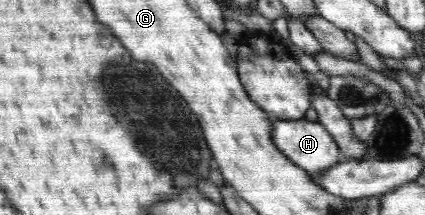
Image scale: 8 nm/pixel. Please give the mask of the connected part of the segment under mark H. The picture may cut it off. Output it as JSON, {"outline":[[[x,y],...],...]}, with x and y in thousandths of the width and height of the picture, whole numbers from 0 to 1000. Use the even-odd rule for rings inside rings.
{"outline":[[[718,549],[704,558],[647,553],[640,600],[638,651],[647,688],[656,693],[694,767],[704,767],[734,809],[762,800],[807,740],[786,642],[748,563],[725,563]]]}

